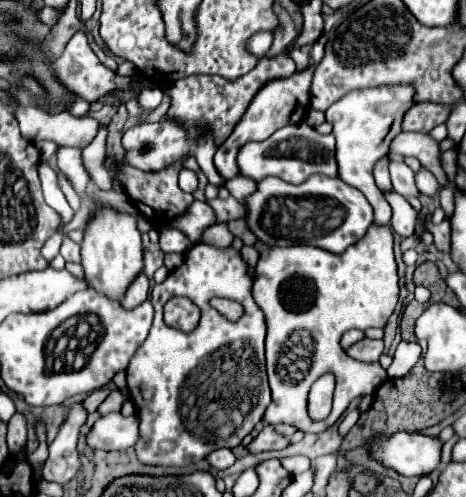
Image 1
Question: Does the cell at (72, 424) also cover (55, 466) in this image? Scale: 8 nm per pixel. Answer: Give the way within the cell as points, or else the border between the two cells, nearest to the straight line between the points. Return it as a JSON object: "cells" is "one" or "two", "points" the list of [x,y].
{"cells":"one","points":[[61,445]]}

